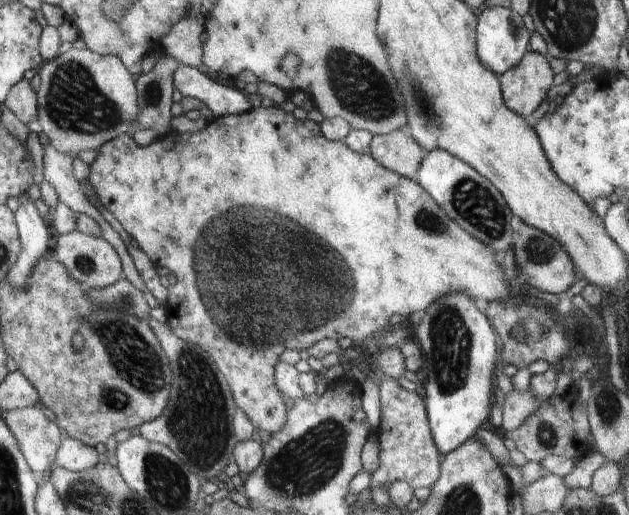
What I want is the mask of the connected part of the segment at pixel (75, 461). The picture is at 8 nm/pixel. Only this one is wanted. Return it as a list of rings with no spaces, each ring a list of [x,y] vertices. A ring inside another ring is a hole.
[[[65,438],[60,444],[55,465],[71,472],[92,469],[99,462],[96,449],[74,438]]]

